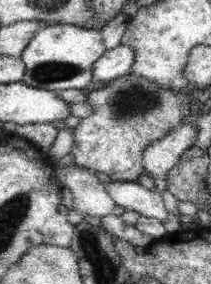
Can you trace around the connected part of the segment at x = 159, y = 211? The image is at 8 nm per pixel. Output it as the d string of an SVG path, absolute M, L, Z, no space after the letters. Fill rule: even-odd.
M112 178L105 185L116 205L125 210L135 211L144 217L159 219L170 234L182 229L180 218L164 208L162 193L144 188L138 182L117 182Z

